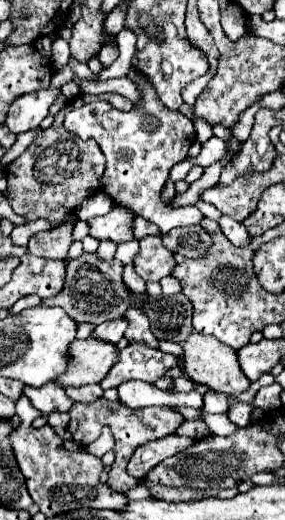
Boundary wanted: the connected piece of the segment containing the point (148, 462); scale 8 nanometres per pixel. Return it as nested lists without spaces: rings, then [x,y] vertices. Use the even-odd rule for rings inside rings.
[[[167,435],[163,439],[155,439],[155,441],[149,441],[147,445],[141,445],[129,465],[127,465],[127,471],[133,475],[133,477],[139,477],[143,479],[145,473],[149,469],[153,469],[157,463],[161,463],[163,459],[175,455],[175,453],[181,453],[183,449],[187,449],[189,445],[193,445],[195,439],[191,437],[181,437],[181,435]]]

